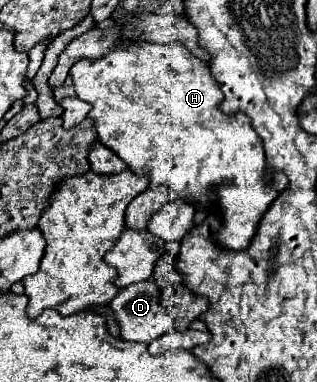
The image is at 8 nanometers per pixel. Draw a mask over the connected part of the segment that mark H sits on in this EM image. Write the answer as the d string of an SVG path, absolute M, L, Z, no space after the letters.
M136 41L128 47L114 47L100 59L78 61L70 69L76 93L82 101L92 105L88 113L94 119L98 139L102 145L112 149L134 173L148 175L150 187L168 185L170 199L184 199L188 203L200 201L208 209L208 189L220 185L218 193L218 213L222 215L222 229L214 239L228 249L246 249L250 245L258 221L268 211L270 203L288 185L284 173L276 173L272 183L266 183L266 155L260 137L254 133L250 119L246 115L222 115L218 103L222 101L222 91L210 75L208 65L194 57L182 43L156 45L148 41Z

